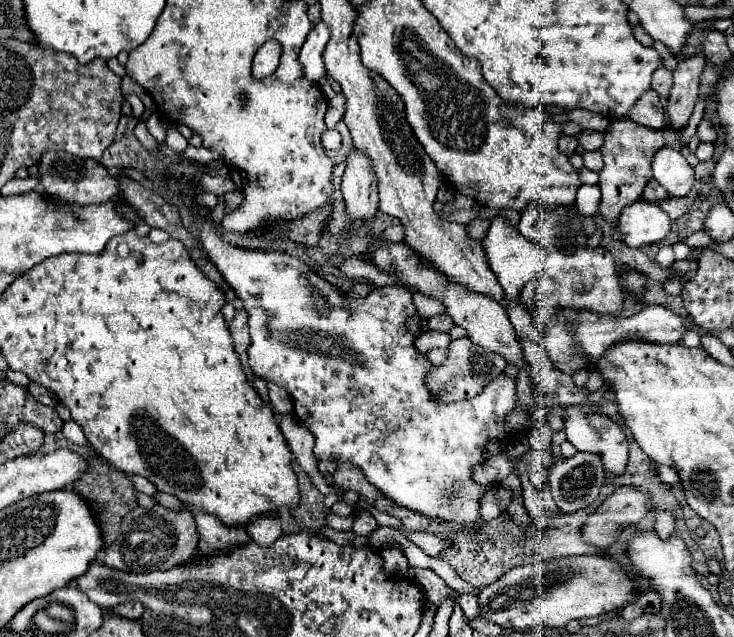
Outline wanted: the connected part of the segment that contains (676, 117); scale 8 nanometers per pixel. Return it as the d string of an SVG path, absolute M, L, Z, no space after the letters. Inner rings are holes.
M696 50L690 58L678 62L678 68L674 70L674 84L668 94L668 118L676 132L678 128L686 126L694 110L698 98L698 80L704 70L704 64L704 50Z

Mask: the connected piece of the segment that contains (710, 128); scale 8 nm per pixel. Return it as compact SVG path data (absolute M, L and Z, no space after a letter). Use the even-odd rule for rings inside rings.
M702 120L700 126L698 126L698 132L702 142L714 142L718 138L718 132L716 132L716 126L710 122L710 120Z

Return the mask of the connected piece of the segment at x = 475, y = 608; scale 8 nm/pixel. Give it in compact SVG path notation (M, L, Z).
M460 594L458 602L460 602L460 606L462 606L462 610L464 610L464 616L466 616L468 620L478 618L478 616L482 614L480 604L478 604L478 598L476 598L476 596L472 596L472 594Z

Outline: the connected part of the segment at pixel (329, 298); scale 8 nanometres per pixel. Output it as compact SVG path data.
M200 220L198 226L200 242L208 252L208 258L216 264L248 312L248 326L252 332L248 356L252 372L280 384L290 394L296 418L316 436L316 458L326 460L334 456L340 462L352 462L396 504L424 512L426 516L436 516L442 522L476 528L480 498L486 488L472 480L472 470L484 460L480 450L482 444L504 440L512 434L504 424L504 416L510 414L516 404L516 380L502 374L492 380L482 394L470 400L436 404L424 388L424 372L432 362L426 356L418 356L414 348L416 336L404 328L404 320L416 314L410 292L384 286L374 288L364 298L350 300L298 258L280 252L246 252L226 244L214 224Z

